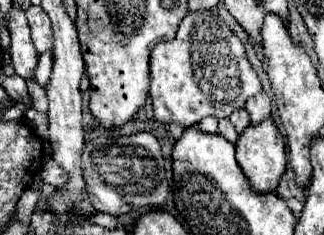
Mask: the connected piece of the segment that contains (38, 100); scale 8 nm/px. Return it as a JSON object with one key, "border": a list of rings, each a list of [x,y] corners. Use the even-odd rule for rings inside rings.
{"border":[[[34,79],[27,80],[27,87],[31,96],[33,108],[35,108],[35,110],[37,110],[39,113],[47,115],[48,98],[46,95],[46,91],[41,88]]]}

